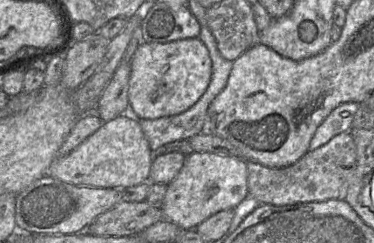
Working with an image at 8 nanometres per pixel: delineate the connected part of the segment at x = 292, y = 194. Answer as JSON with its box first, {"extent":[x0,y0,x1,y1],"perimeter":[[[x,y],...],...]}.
{"extent":[247,132,357,206],"perimeter":[[[349,132],[334,136],[328,143],[308,151],[300,160],[285,168],[270,168],[247,162],[248,193],[260,204],[274,206],[294,205],[303,202],[323,202],[343,199],[355,170],[357,151]]]}

